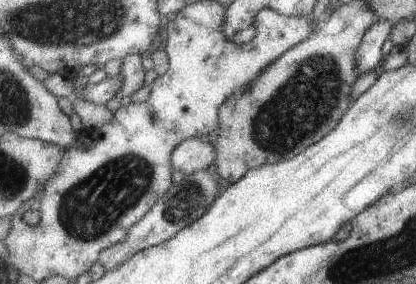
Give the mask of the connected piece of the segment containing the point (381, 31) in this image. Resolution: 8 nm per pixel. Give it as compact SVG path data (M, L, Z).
M378 20L371 24L363 33L363 38L355 50L355 61L357 62L357 74L365 74L371 68L379 66L381 62L381 47L388 37L389 30L393 24L387 20Z

